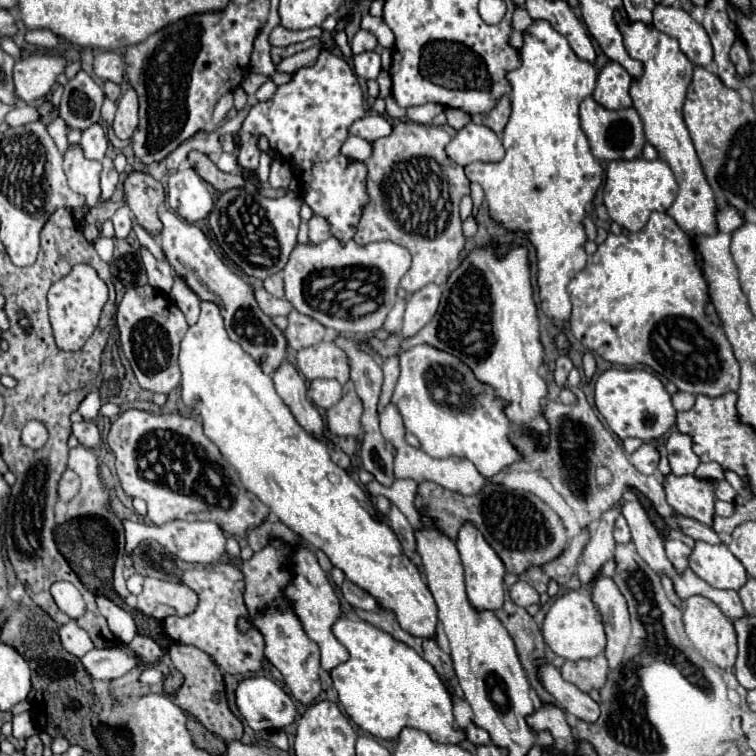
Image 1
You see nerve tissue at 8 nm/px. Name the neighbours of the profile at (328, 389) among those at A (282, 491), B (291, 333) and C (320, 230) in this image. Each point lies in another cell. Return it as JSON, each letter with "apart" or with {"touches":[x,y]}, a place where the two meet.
{"A":"apart","B":"apart","C":"apart"}

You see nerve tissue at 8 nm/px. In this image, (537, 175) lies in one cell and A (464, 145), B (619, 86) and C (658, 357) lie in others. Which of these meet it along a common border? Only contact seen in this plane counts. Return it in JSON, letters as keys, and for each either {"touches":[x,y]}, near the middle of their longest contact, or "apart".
{"A":{"touches":[489,161]},"B":{"touches":[595,83]},"C":{"touches":[568,292]}}

